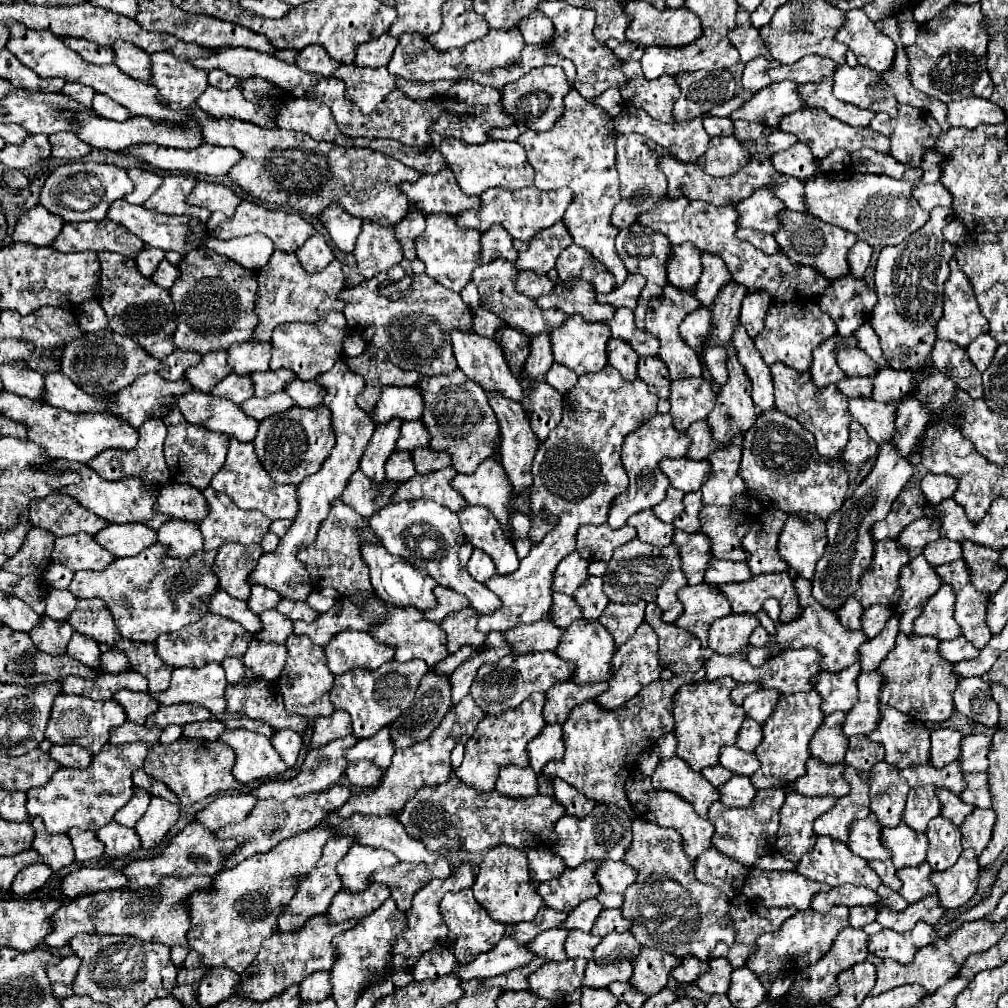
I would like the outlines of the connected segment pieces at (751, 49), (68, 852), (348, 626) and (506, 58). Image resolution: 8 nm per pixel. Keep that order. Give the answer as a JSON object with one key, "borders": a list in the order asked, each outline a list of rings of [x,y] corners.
{"borders":[[[[739,8],[737,10],[737,24],[735,28],[731,30],[729,34],[729,40],[731,44],[739,50],[741,54],[741,62],[749,62],[757,56],[765,56],[765,58],[771,58],[769,50],[763,46],[761,38],[759,38],[759,32],[751,26],[749,22],[749,12]]],[[[33,818],[31,824],[35,828],[33,848],[43,856],[43,862],[49,864],[53,872],[69,866],[75,860],[73,846],[67,834],[47,834],[41,818]]],[[[347,596],[339,598],[331,610],[321,614],[315,622],[295,622],[295,634],[309,636],[315,644],[327,644],[335,634],[343,630],[363,630],[371,632],[377,624],[385,620],[389,606],[381,598],[371,598],[363,606],[349,600]]],[[[517,28],[511,30],[489,30],[483,38],[463,46],[463,48],[455,48],[455,50],[435,50],[435,46],[431,46],[429,40],[419,38],[419,34],[403,34],[399,38],[399,44],[395,48],[395,54],[391,56],[391,62],[387,64],[389,72],[393,76],[403,76],[409,80],[421,80],[421,82],[431,82],[431,80],[461,80],[467,76],[467,70],[471,68],[471,72],[485,72],[485,70],[493,70],[493,68],[505,68],[511,62],[515,62],[523,50],[523,36]]]]}

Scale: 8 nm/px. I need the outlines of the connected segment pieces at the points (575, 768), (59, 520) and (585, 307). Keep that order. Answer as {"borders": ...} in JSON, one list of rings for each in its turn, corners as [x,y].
{"borders":[[[[701,668],[699,672],[675,674],[671,680],[655,680],[619,710],[603,710],[595,700],[587,700],[585,704],[577,706],[575,710],[571,710],[569,720],[563,724],[565,756],[561,762],[549,762],[543,768],[543,774],[547,778],[563,778],[595,802],[615,804],[627,814],[635,814],[623,790],[627,776],[635,772],[639,752],[651,748],[661,734],[673,732],[675,718],[671,714],[671,706],[675,704],[673,698],[677,688],[687,682],[701,680],[703,676],[705,668]]],[[[59,490],[45,498],[35,498],[29,506],[29,520],[33,526],[49,530],[55,536],[87,532],[95,536],[99,530],[109,526],[105,518],[91,514],[91,510],[75,504],[75,498]]],[[[581,278],[557,282],[557,286],[551,290],[551,294],[537,300],[543,308],[561,308],[567,316],[581,314],[587,322],[599,322],[611,318],[615,314],[613,306],[599,304],[595,300],[595,288],[591,282],[583,282]]]]}

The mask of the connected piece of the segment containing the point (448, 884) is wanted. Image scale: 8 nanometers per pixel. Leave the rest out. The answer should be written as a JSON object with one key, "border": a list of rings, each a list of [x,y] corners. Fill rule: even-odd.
{"border":[[[463,862],[457,872],[453,872],[447,880],[433,880],[429,882],[423,890],[419,890],[419,894],[415,894],[415,898],[411,900],[411,908],[405,912],[407,918],[407,930],[399,936],[399,940],[395,940],[395,946],[391,948],[391,964],[387,964],[387,972],[399,972],[405,968],[413,968],[417,964],[417,960],[421,958],[421,954],[425,954],[427,950],[435,948],[435,946],[443,946],[447,940],[447,926],[441,920],[439,914],[439,902],[447,892],[459,892],[465,888],[473,886],[473,870],[469,862]]]}

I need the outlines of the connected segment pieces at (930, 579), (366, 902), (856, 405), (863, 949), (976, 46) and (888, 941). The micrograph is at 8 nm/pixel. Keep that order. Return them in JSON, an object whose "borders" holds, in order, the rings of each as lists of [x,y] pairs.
{"borders":[[[[923,554],[913,558],[901,570],[901,602],[897,610],[901,612],[901,632],[913,634],[913,620],[921,614],[921,608],[929,598],[941,588],[941,578],[935,574],[935,568],[925,560]]],[[[373,882],[367,890],[359,894],[347,894],[347,890],[339,890],[327,910],[327,916],[331,922],[343,922],[349,918],[361,920],[377,910],[389,896],[391,892],[387,890],[387,886],[379,882]]],[[[851,398],[849,400],[849,412],[853,420],[861,422],[867,428],[867,434],[877,444],[891,444],[895,436],[895,412],[899,408],[901,400],[883,404],[875,402],[871,398]]],[[[851,926],[843,928],[843,930],[839,932],[839,936],[835,938],[831,950],[829,950],[817,964],[807,966],[807,968],[803,968],[803,970],[797,972],[795,984],[793,984],[793,988],[789,990],[791,994],[797,994],[797,996],[799,996],[799,1000],[795,1002],[795,1006],[801,1006],[803,1002],[817,1002],[817,1000],[821,1000],[821,998],[825,998],[825,996],[835,996],[835,994],[839,992],[837,980],[835,980],[837,974],[843,972],[845,968],[851,968],[851,966],[857,964],[857,962],[865,962],[867,954],[869,954],[869,950],[867,950],[867,934],[865,934],[863,930],[855,930],[855,928],[851,928]]],[[[953,2],[935,18],[919,26],[917,42],[905,48],[909,56],[909,76],[913,86],[941,102],[955,102],[965,96],[991,98],[993,82],[987,72],[987,44],[989,34],[983,28],[983,14],[979,2],[963,6]]],[[[917,922],[917,926],[909,932],[893,932],[893,930],[881,930],[875,936],[869,936],[869,950],[877,958],[891,958],[899,964],[909,964],[915,956],[915,952],[931,942],[933,926],[927,922]]]]}

